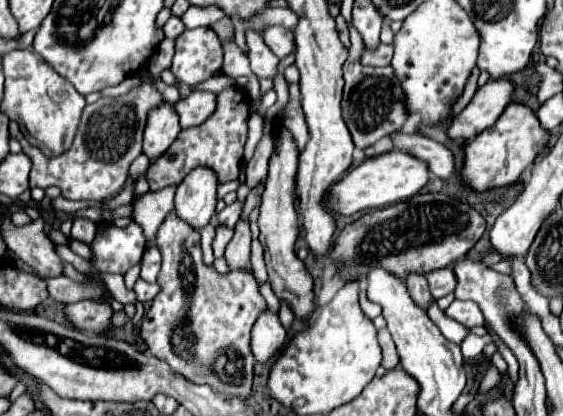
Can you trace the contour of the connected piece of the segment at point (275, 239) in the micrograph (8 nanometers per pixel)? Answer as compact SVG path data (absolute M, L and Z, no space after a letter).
M286 128L280 130L280 138L276 142L276 154L272 154L266 190L262 194L262 206L260 206L260 242L264 246L264 258L268 266L268 280L272 284L274 294L280 300L288 300L294 314L300 318L306 318L316 308L314 304L314 292L312 292L312 278L306 272L302 260L298 260L294 252L294 242L298 238L298 226L296 226L296 210L294 210L294 184L296 184L296 172L298 172L298 150L296 144Z

